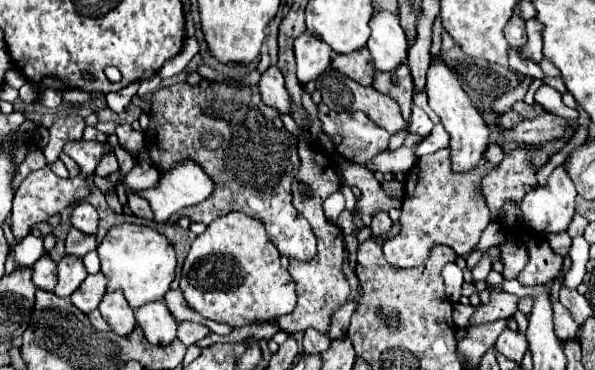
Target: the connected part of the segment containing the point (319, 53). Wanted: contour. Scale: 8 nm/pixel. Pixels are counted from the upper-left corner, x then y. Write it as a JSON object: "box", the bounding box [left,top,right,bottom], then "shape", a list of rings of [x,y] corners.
{"box":[294,34,332,86],"shape":[[[302,34],[294,42],[296,52],[296,68],[298,68],[298,80],[302,86],[316,80],[328,66],[330,66],[330,52],[332,48],[324,44],[322,40],[314,38],[312,34]]]}

